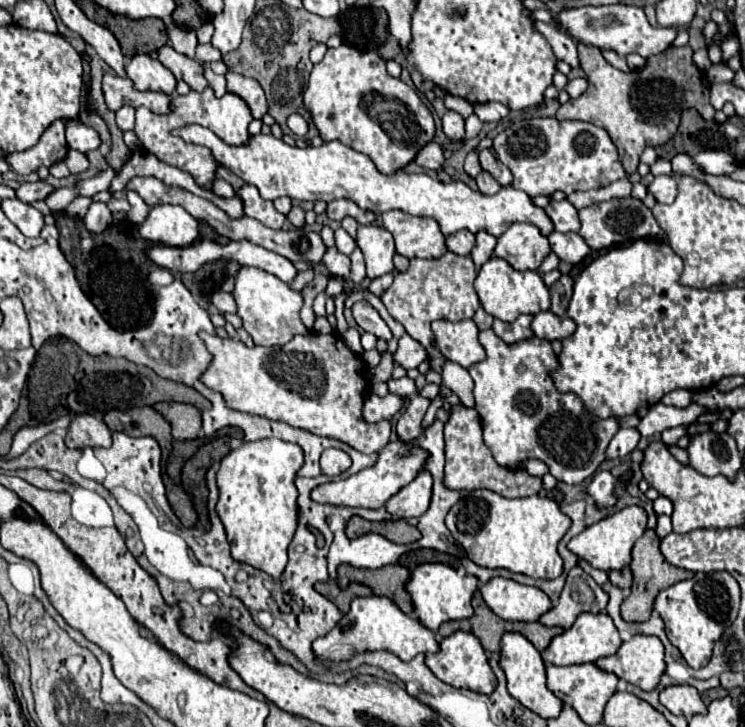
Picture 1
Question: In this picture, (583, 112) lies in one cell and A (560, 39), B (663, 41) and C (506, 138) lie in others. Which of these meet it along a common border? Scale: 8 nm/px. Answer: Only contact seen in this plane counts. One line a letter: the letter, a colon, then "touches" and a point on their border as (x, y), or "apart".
A: touches (577, 55)
B: touches (589, 44)
C: touches (604, 130)

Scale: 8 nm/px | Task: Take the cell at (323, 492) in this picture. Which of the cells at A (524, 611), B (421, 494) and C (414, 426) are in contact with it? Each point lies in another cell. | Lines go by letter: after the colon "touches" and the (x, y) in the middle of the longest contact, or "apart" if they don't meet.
A: apart
B: touches (404, 486)
C: touches (405, 440)

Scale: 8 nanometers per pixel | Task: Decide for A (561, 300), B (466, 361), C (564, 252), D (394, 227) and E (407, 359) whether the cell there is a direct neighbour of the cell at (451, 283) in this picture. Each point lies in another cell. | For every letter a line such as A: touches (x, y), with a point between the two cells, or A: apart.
A: apart
B: touches (432, 333)
C: apart
D: touches (429, 259)
E: touches (418, 342)

